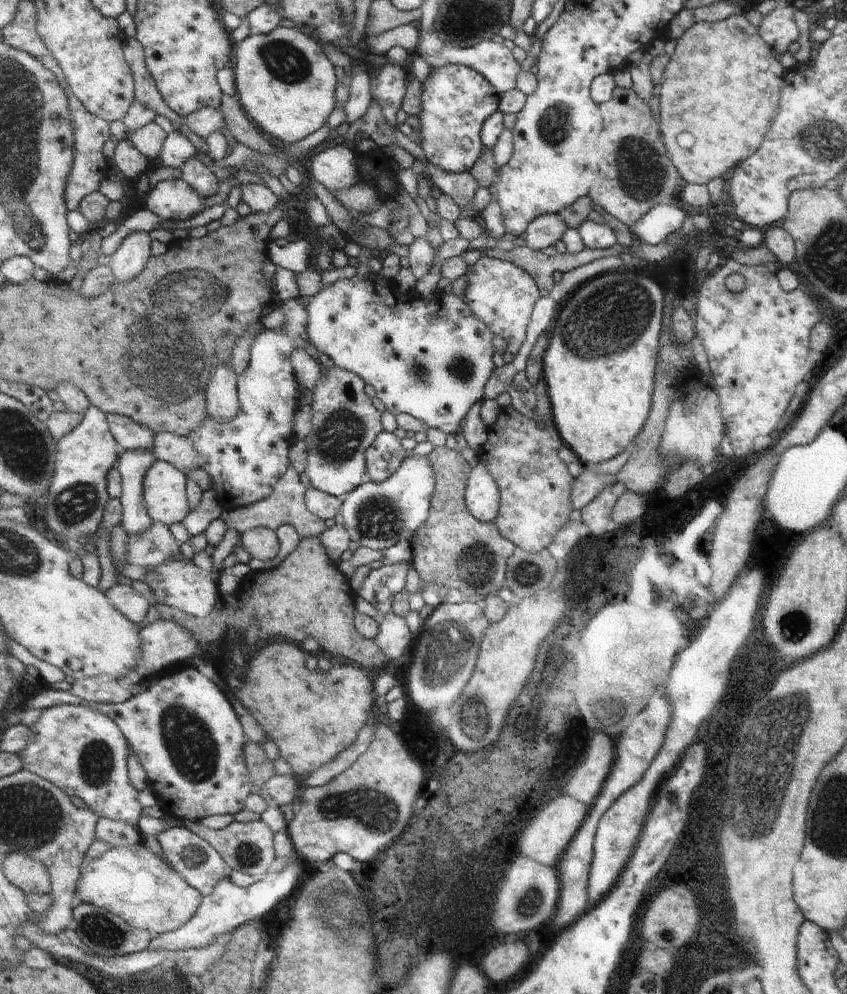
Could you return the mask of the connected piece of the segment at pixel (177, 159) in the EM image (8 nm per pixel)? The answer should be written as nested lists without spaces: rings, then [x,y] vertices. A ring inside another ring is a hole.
[[[174,130],[168,134],[161,154],[163,166],[182,167],[197,154],[198,147],[190,140],[189,134],[182,130]]]

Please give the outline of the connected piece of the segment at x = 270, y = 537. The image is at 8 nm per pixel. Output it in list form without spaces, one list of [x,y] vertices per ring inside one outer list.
[[[258,527],[243,533],[242,544],[253,558],[261,561],[275,558],[281,550],[277,532],[266,527]]]

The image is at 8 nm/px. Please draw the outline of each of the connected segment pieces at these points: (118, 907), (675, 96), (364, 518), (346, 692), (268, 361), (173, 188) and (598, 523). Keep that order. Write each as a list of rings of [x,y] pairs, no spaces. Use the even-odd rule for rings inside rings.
[[[142,841],[133,846],[112,847],[88,862],[78,882],[78,894],[82,902],[105,908],[131,926],[159,935],[185,926],[197,914],[204,897]]]
[[[732,15],[721,21],[706,22],[695,21],[692,27],[684,32],[684,35],[678,40],[674,53],[670,56],[670,62],[664,72],[663,82],[659,89],[660,102],[660,126],[667,150],[673,156],[673,164],[681,173],[681,176],[691,184],[705,185],[714,178],[727,178],[728,173],[734,165],[742,161],[744,158],[751,156],[753,152],[759,148],[761,140],[763,140],[763,132],[767,132],[767,124],[771,122],[773,114],[775,114],[775,104],[777,104],[777,92],[783,84],[783,76],[786,69],[777,62],[777,58],[773,58],[773,54],[769,52],[769,48],[763,43],[758,36],[758,30],[745,20],[743,15]],[[681,134],[691,134],[694,138],[694,144],[685,148],[679,144],[679,136]]]
[[[409,456],[389,481],[375,483],[369,480],[354,492],[342,495],[341,520],[349,538],[374,551],[383,551],[399,545],[403,539],[410,542],[429,517],[430,501],[435,486],[428,456]]]
[[[273,640],[259,654],[255,654],[251,658],[251,668],[243,682],[243,688],[235,690],[235,696],[257,718],[259,726],[267,732],[267,738],[271,738],[278,747],[278,754],[290,765],[293,774],[301,776],[303,781],[311,772],[329,764],[343,750],[355,744],[359,732],[371,720],[371,706],[376,697],[373,681],[367,678],[367,672],[362,666],[345,663],[331,668],[329,672],[311,672],[305,666],[305,652],[297,644],[285,640]]]
[[[292,299],[281,304],[280,309],[286,314],[286,324],[278,330],[264,330],[257,336],[251,346],[249,367],[238,376],[238,396],[240,414],[232,420],[217,421],[206,417],[198,429],[188,434],[193,449],[197,452],[196,460],[212,480],[211,490],[216,493],[217,501],[223,510],[247,507],[253,503],[266,500],[274,490],[277,482],[289,471],[290,449],[296,442],[294,436],[294,417],[297,412],[297,394],[302,388],[295,380],[291,366],[291,352],[307,348],[311,344],[308,334],[308,311],[304,299]]]
[[[181,178],[159,182],[148,195],[147,209],[168,221],[190,219],[204,208],[203,199]]]
[[[611,486],[606,487],[588,506],[581,510],[581,522],[590,530],[591,535],[605,534],[613,522],[613,508],[618,497],[613,494]]]

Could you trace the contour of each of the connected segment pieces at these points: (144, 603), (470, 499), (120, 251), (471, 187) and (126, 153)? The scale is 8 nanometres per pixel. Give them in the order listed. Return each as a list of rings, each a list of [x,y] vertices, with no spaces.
[[[115,583],[105,593],[111,604],[121,614],[127,616],[131,622],[143,624],[147,620],[151,604],[143,594],[139,594],[132,586]]]
[[[477,459],[466,491],[466,506],[481,523],[492,523],[499,517],[500,491],[485,464]]]
[[[131,232],[111,255],[110,262],[116,282],[129,282],[141,275],[151,257],[151,236],[147,232]]]
[[[428,160],[421,162],[420,167],[433,186],[447,194],[459,207],[466,208],[473,202],[473,196],[480,185],[470,173],[451,173]]]
[[[123,139],[116,144],[111,161],[117,166],[120,175],[127,176],[134,182],[148,175],[149,160],[128,140]]]

